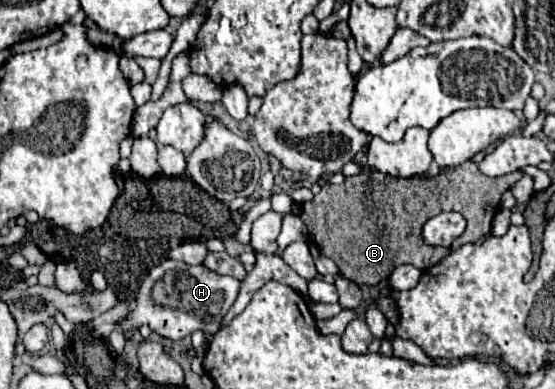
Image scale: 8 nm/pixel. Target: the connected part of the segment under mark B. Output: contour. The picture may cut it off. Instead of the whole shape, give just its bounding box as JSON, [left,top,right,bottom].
[300,160,524,286]

